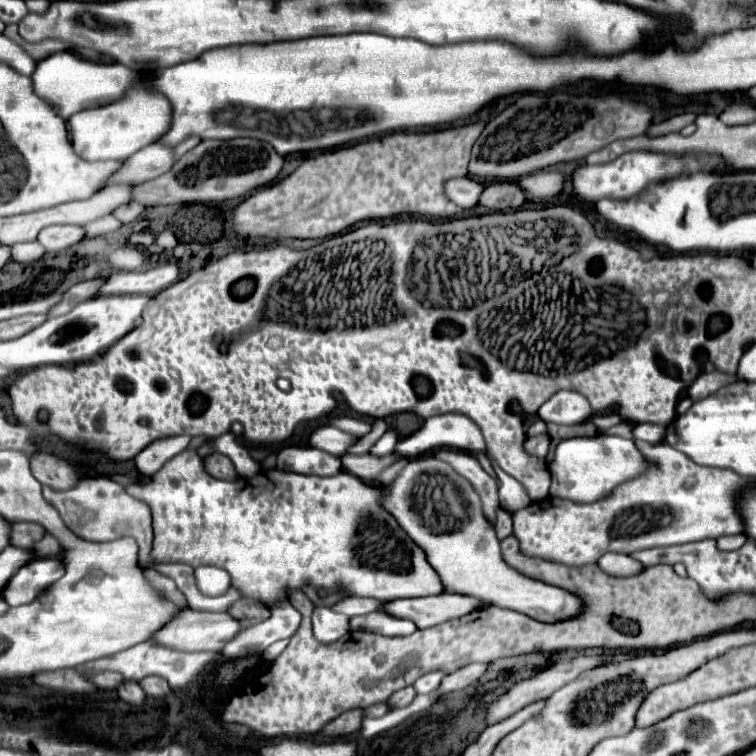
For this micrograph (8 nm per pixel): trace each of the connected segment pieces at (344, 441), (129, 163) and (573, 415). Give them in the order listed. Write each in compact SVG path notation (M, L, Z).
M331 425L315 427L315 429L311 429L311 433L307 437L307 445L311 445L313 449L323 449L325 453L331 453L331 455L347 453L347 449L355 441L357 441L355 437L339 431L337 427L331 427Z
M153 143L147 149L141 149L133 157L129 157L123 163L123 167L117 171L117 175L111 177L109 185L115 185L115 183L139 185L143 181L149 181L167 173L167 169L171 169L173 165L175 165L173 147Z
M557 391L541 405L537 415L545 423L577 425L583 423L583 401L587 399L577 391Z

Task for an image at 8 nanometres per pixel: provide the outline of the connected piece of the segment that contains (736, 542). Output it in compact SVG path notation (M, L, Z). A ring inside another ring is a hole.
M745 534L723 536L717 539L717 546L722 551L733 551L742 547L746 540Z

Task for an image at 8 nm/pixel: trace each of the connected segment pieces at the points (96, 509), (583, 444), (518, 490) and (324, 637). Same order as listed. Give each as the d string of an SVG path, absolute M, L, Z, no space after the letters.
M97 477L97 479L85 479L77 487L69 491L55 491L49 485L43 487L43 497L59 511L61 519L67 521L65 525L81 539L85 541L95 541L95 543L105 543L105 541L115 541L119 537L133 537L139 543L139 553L141 553L141 565L143 569L155 569L155 571L169 571L167 577L171 577L177 585L177 589L183 595L201 595L197 589L197 581L193 575L193 567L189 565L179 565L179 563L157 563L153 561L151 553L151 543L153 543L153 531L151 531L151 509L147 503L137 501L131 497L125 487L111 477Z
M595 435L591 439L575 437L575 439L561 441L555 449L555 461L549 465L549 469L551 469L551 479L553 479L551 497L571 499L577 503L593 503L593 501L607 497L619 483L641 475L647 469L647 461L643 459L639 449L635 447L633 439L623 439L623 437L615 437L615 435Z
M492 463L492 466L499 485L501 485L498 490L499 497L501 497L501 507L511 513L529 507L533 501L531 501L531 497L527 497L527 491L523 491L521 483L515 481L513 477L509 477L496 463Z
M315 605L313 609L313 633L319 641L331 643L349 631L349 617L335 613L329 605Z

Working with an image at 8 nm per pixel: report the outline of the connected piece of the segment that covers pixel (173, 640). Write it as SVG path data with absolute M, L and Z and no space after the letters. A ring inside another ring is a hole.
M183 609L173 621L169 621L163 629L159 629L153 639L161 645L167 645L171 649L179 651L215 651L221 653L223 645L231 641L241 631L241 625L235 617L229 613L207 613L207 611L195 611L195 609Z

